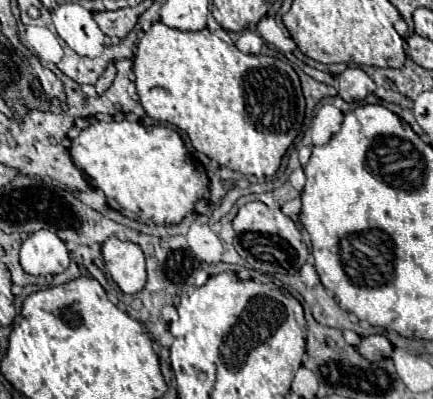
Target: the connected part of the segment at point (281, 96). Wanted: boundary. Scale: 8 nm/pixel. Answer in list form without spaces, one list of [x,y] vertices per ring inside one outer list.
[[[153,22],[137,44],[133,74],[139,102],[147,116],[175,124],[189,136],[197,152],[203,152],[221,166],[247,176],[273,176],[303,124],[305,98],[295,70],[275,56],[243,54],[235,44],[223,42],[207,28],[199,32],[183,32],[169,28],[163,22]]]

